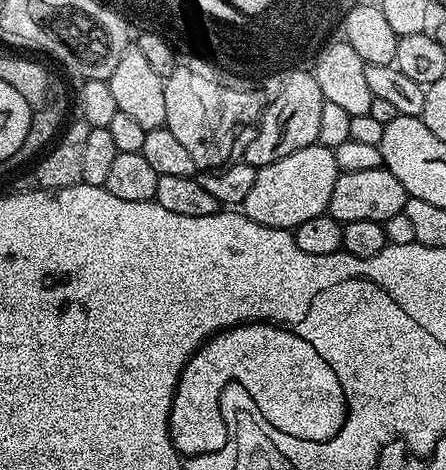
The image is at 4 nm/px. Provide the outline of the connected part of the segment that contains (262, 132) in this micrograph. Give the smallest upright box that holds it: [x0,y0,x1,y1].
[243,71,325,168]

